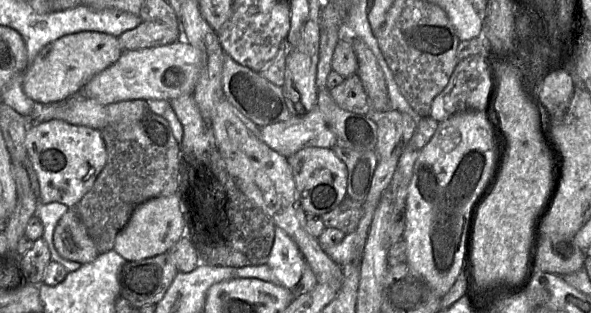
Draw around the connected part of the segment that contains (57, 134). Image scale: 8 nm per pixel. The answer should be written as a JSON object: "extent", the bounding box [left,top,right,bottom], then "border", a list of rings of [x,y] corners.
{"extent":[25,119,107,208],"border":[[[60,119],[32,123],[25,137],[27,155],[39,181],[39,204],[59,202],[75,208],[92,188],[107,161],[101,130],[73,125]]]}

